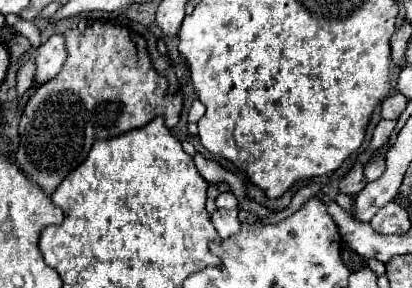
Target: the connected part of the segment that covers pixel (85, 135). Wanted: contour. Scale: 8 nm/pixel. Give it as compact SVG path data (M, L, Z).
M94 23L84 33L78 29L70 29L64 33L66 39L66 65L54 81L38 87L36 93L28 99L22 117L20 117L20 145L16 151L16 165L20 171L40 185L40 189L52 197L58 185L68 177L72 169L76 169L86 157L90 147L98 139L112 139L120 133L144 127L156 117L166 121L166 127L174 127L180 119L182 111L182 97L180 95L166 95L168 83L162 75L154 71L150 65L150 57L146 51L146 41L134 31L124 27L112 27L106 23Z

